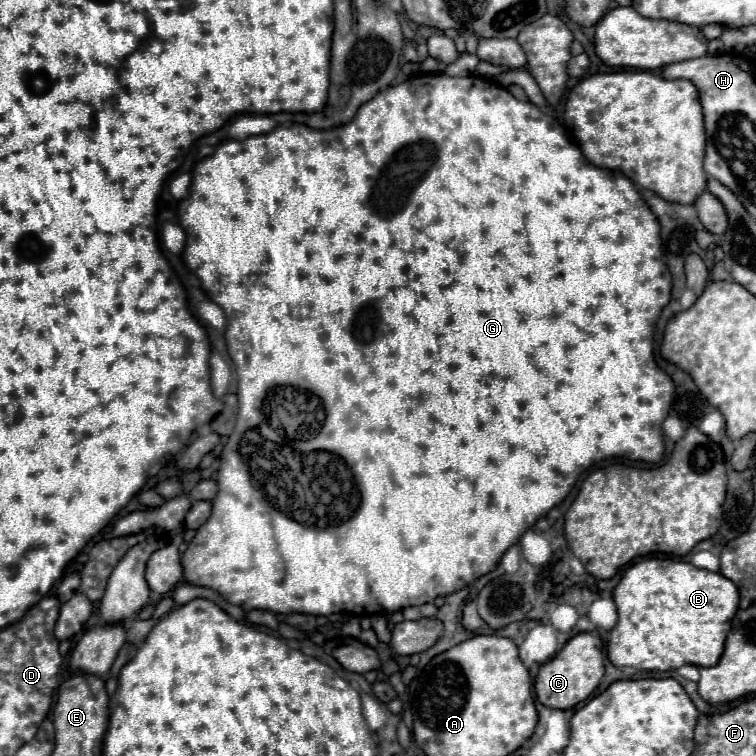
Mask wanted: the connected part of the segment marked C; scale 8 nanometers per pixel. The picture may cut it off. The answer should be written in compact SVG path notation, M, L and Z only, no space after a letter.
M580 632L572 636L552 660L540 666L540 672L534 682L536 698L548 708L560 708L560 710L574 708L578 702L586 700L596 690L602 676L604 676L602 640L596 634Z

